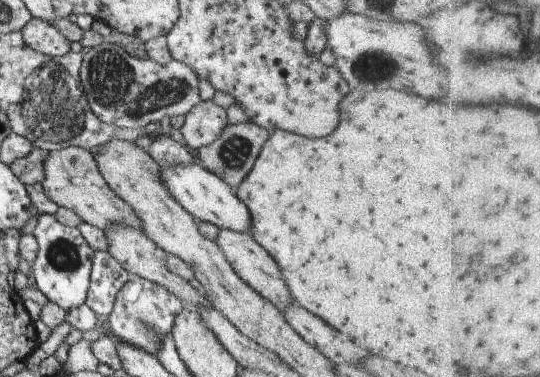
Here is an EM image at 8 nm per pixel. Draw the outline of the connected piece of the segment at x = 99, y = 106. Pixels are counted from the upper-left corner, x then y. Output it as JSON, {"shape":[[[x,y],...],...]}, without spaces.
{"shape":[[[112,43],[84,48],[79,66],[79,81],[89,109],[104,124],[141,128],[160,119],[181,116],[198,104],[198,77],[185,64],[170,59],[166,64],[130,57]]]}

